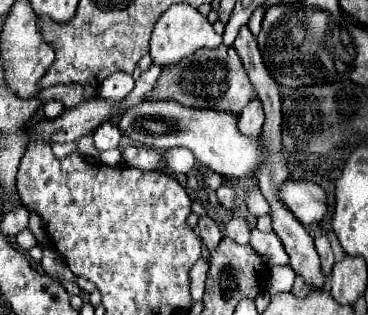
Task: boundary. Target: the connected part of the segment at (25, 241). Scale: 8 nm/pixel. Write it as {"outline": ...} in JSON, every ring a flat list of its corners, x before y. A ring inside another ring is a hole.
{"outline":[[24,229,20,235,16,235,16,243,20,245,22,251,30,251,36,245,36,239,34,239,34,235,28,229]]}

